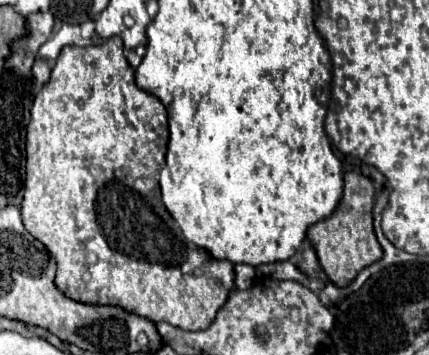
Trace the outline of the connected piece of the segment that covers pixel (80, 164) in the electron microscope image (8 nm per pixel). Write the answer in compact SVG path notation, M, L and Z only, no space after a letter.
M118 36L108 38L104 44L96 44L96 46L84 46L84 48L64 46L52 66L50 80L36 93L32 106L32 120L28 124L28 136L26 136L26 190L22 202L22 222L24 228L36 240L40 240L48 248L50 256L56 260L56 288L60 288L60 292L64 292L68 298L88 304L120 306L152 322L168 322L182 330L206 330L212 324L216 312L226 302L230 290L234 288L234 266L228 260L212 258L200 246L186 240L176 220L172 220L170 212L164 208L158 178L160 178L160 170L164 168L168 136L170 134L168 134L166 108L156 96L136 86L134 68L128 64L124 56L124 44Z

